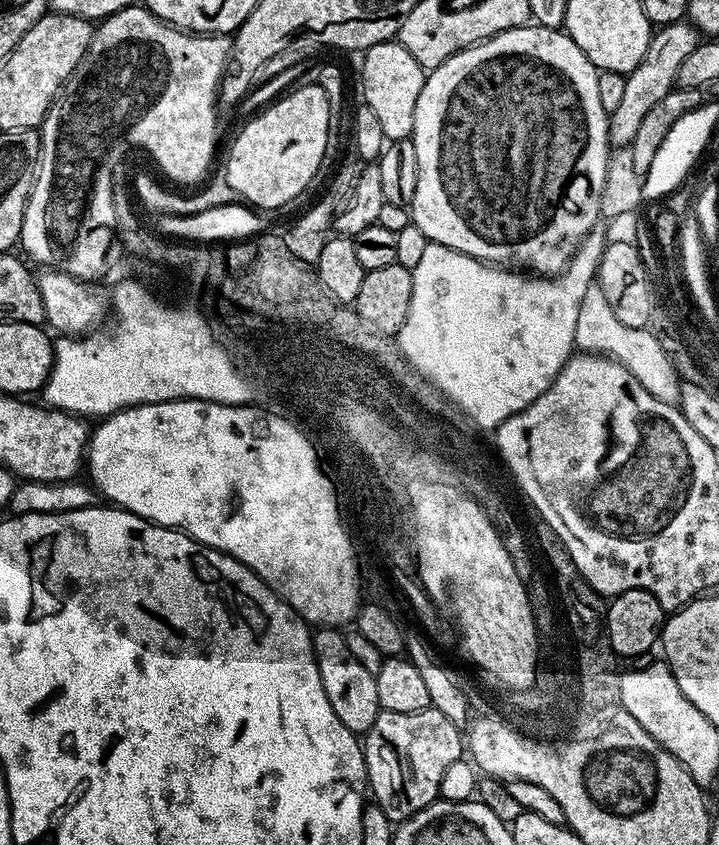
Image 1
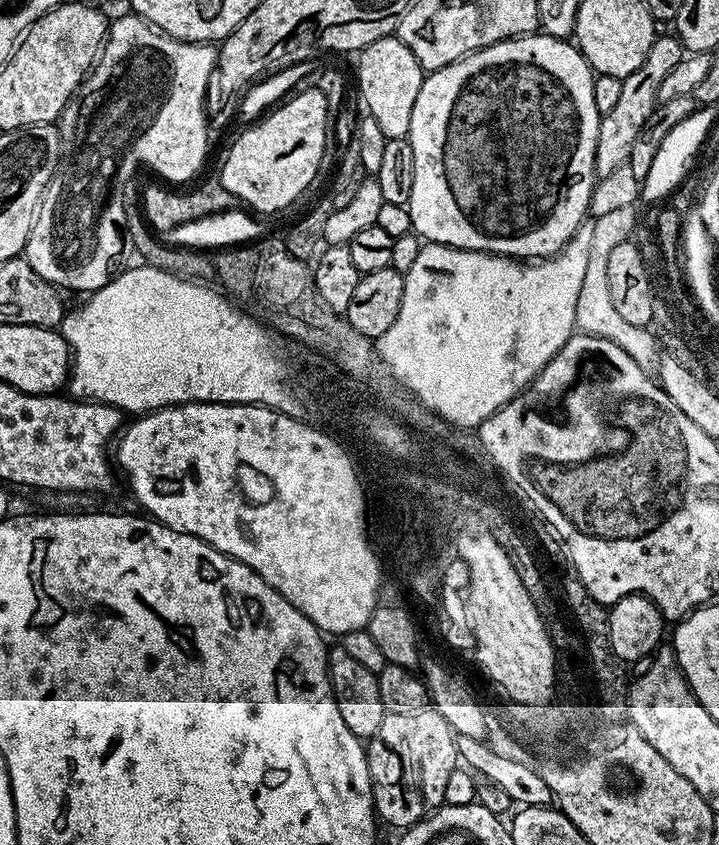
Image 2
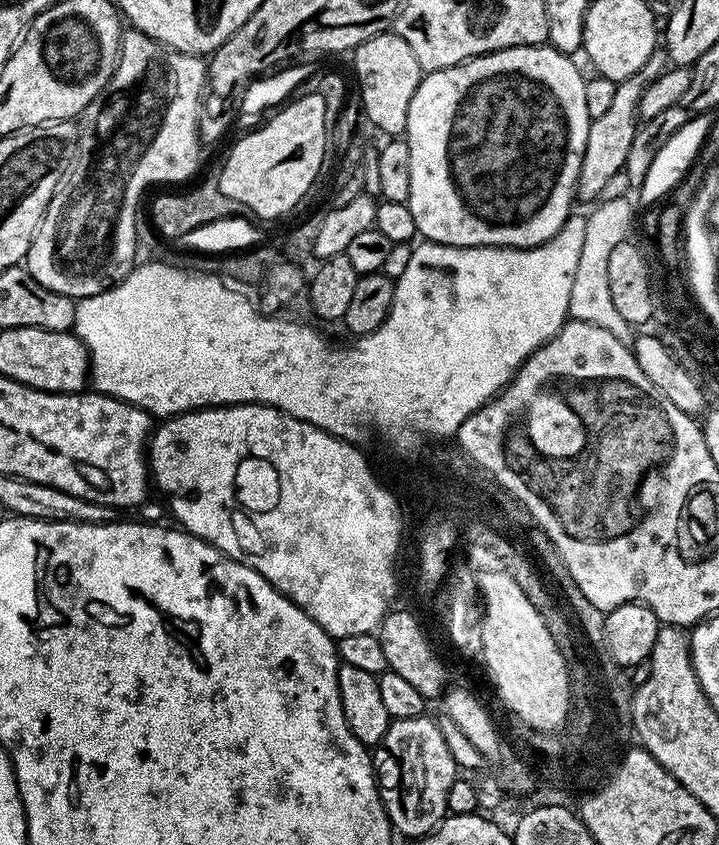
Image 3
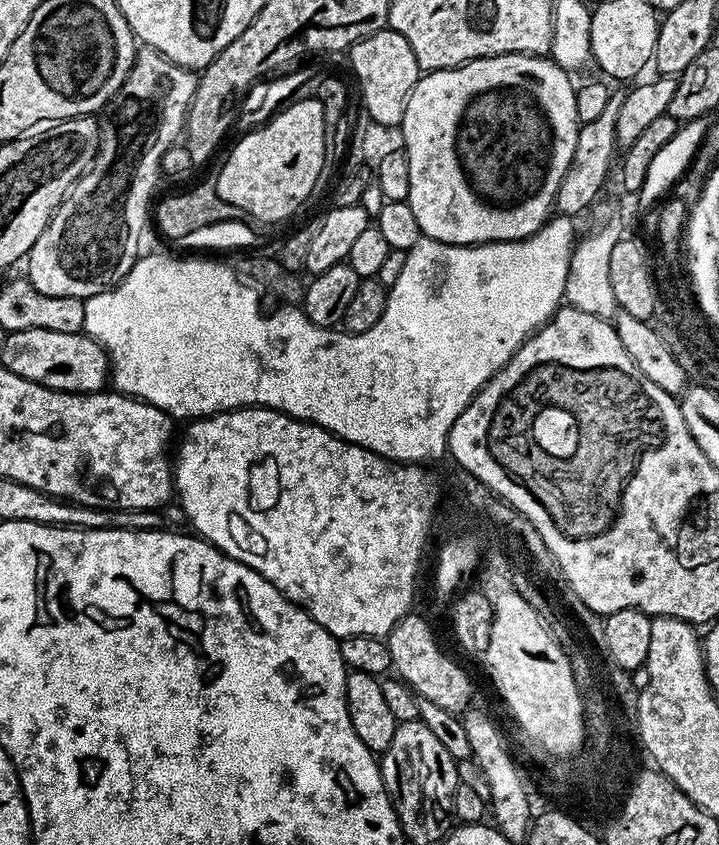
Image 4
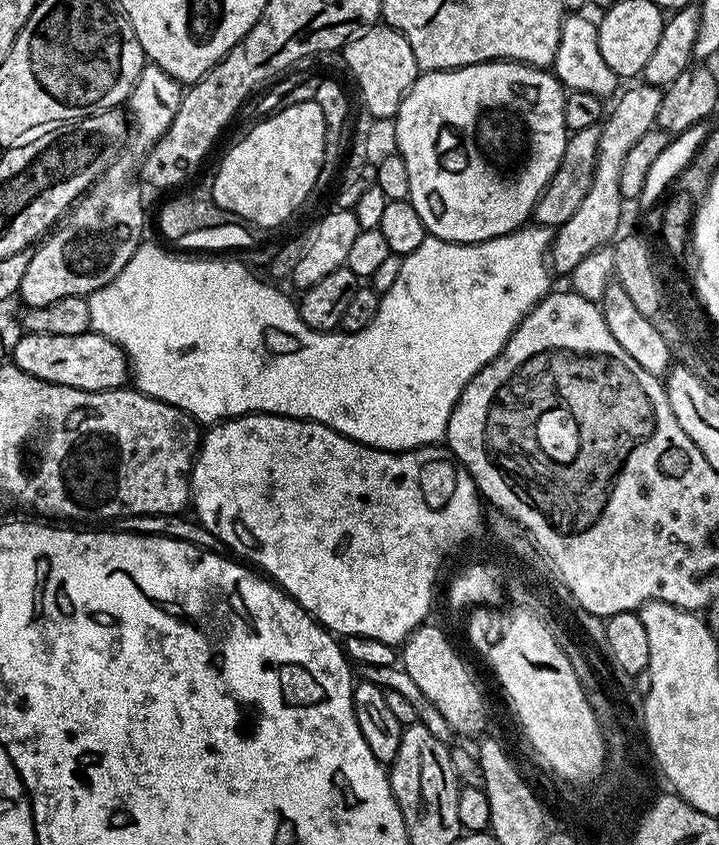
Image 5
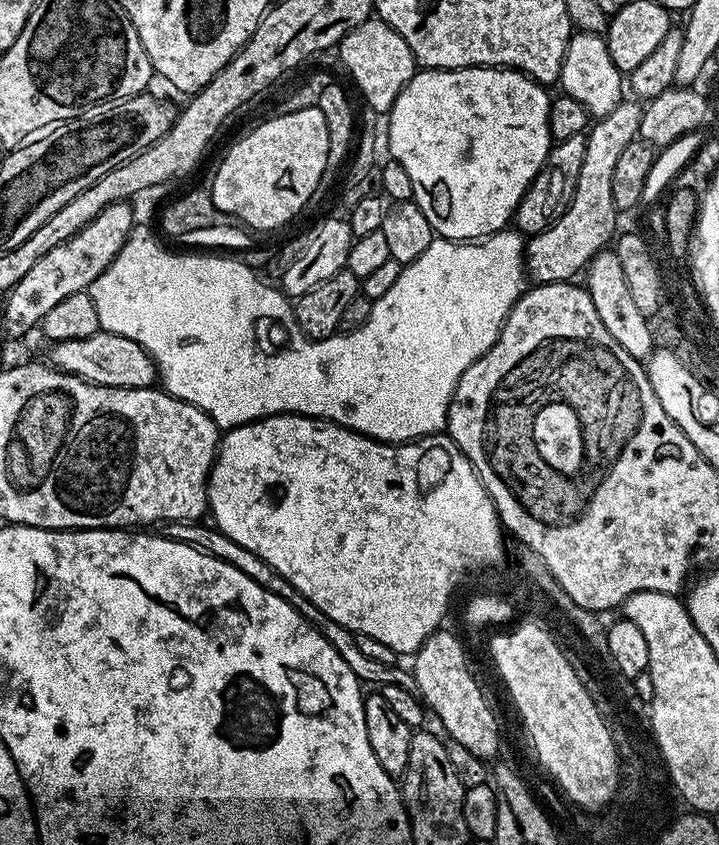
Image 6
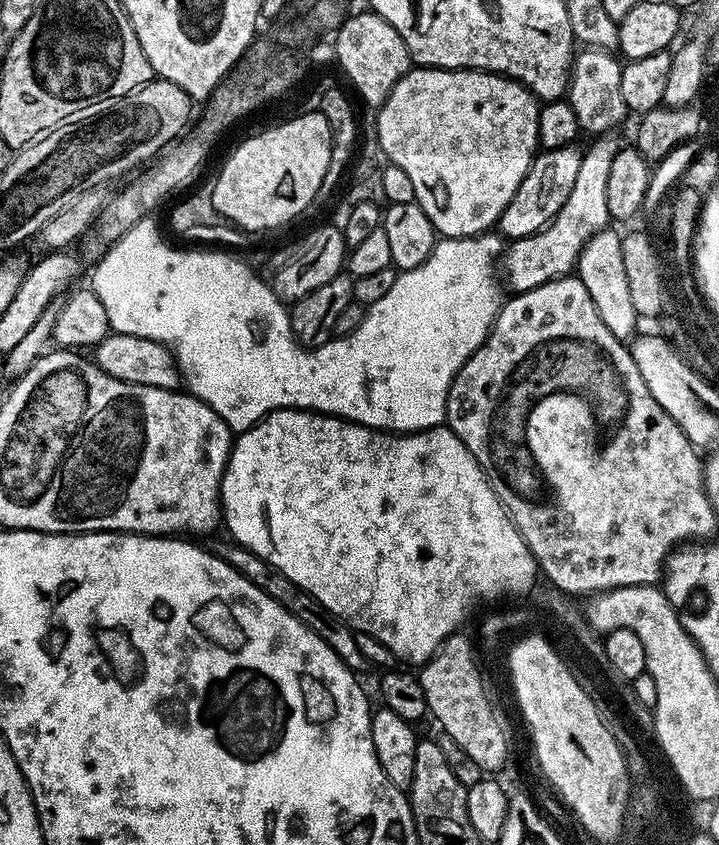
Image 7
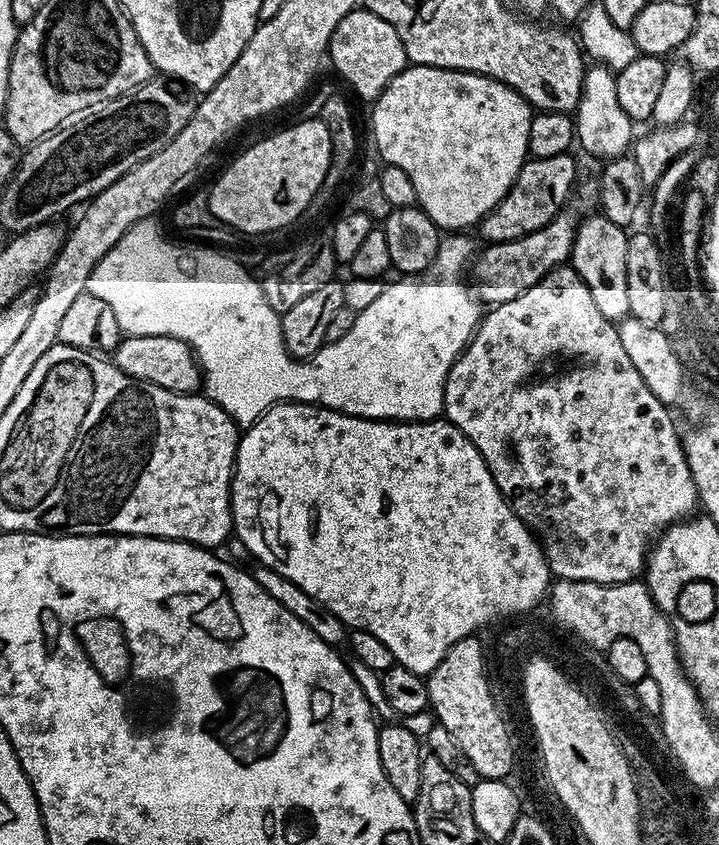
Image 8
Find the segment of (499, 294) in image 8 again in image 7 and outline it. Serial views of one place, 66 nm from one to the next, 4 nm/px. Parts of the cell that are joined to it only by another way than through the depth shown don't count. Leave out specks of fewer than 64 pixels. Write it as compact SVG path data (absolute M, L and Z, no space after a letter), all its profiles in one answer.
M612 134L597 135L591 141L593 144L588 149L586 147L583 149L582 166L578 166L578 178L570 190L570 198L562 202L562 210L558 210L558 214L548 223L548 226L526 238L513 240L505 247L502 253L502 280L504 272L504 280L513 288L511 290L513 293L529 292L546 282L569 275L579 265L580 255L586 242L590 242L594 234L603 232L609 227L610 217L606 210L606 182L610 175L610 165L614 162L614 154L618 154L618 150L622 147L621 141L616 141L614 137L616 136Z

